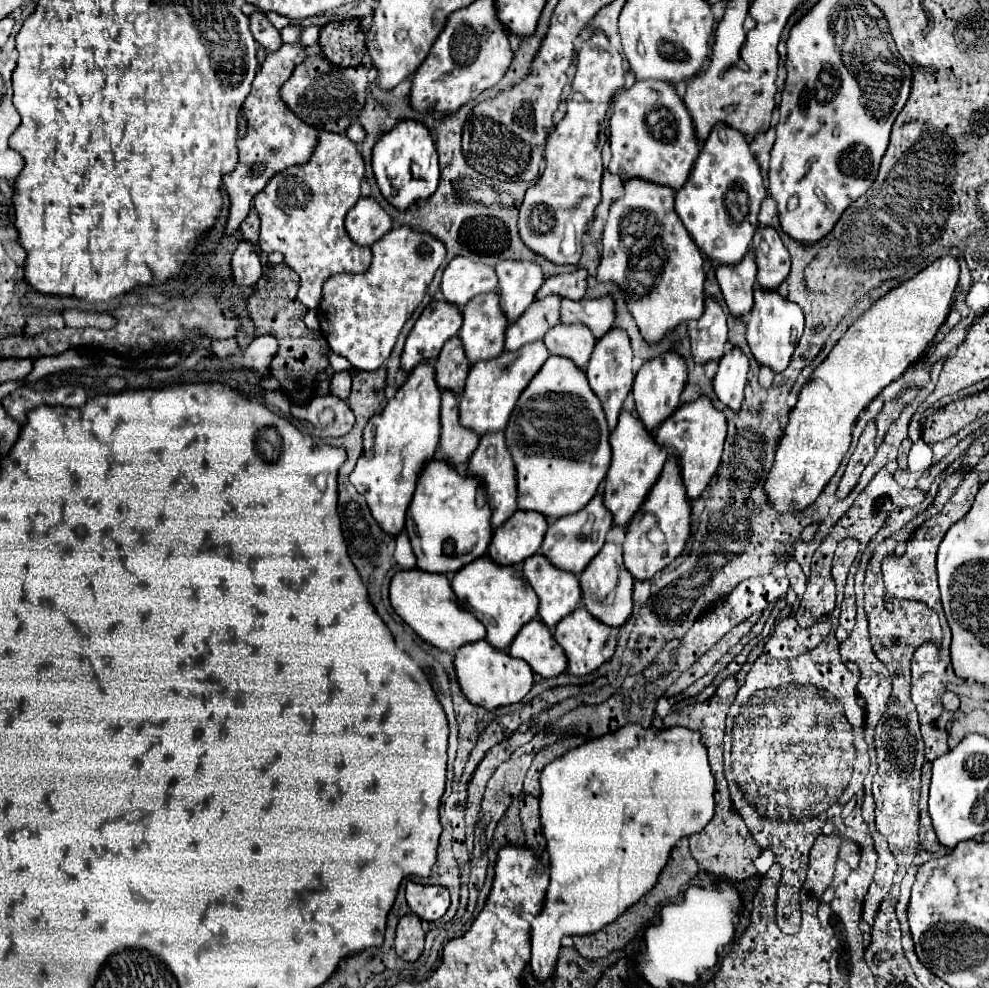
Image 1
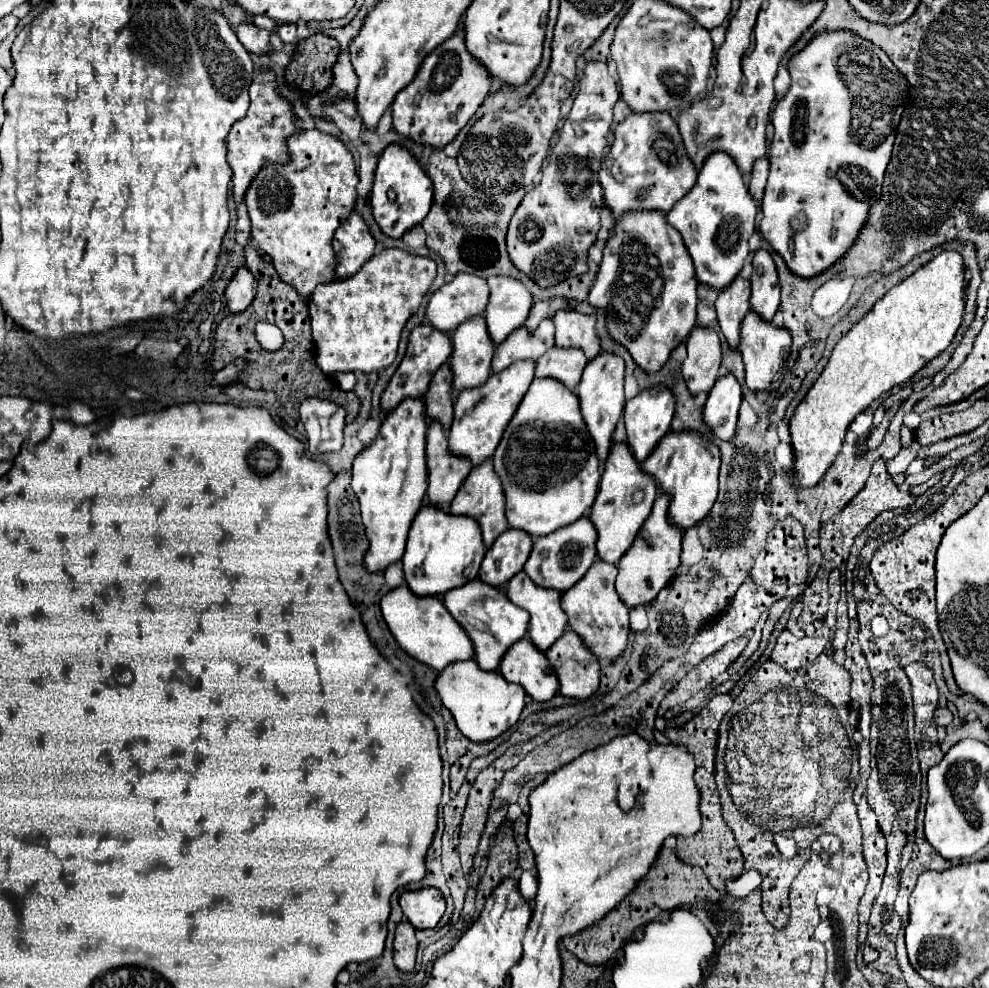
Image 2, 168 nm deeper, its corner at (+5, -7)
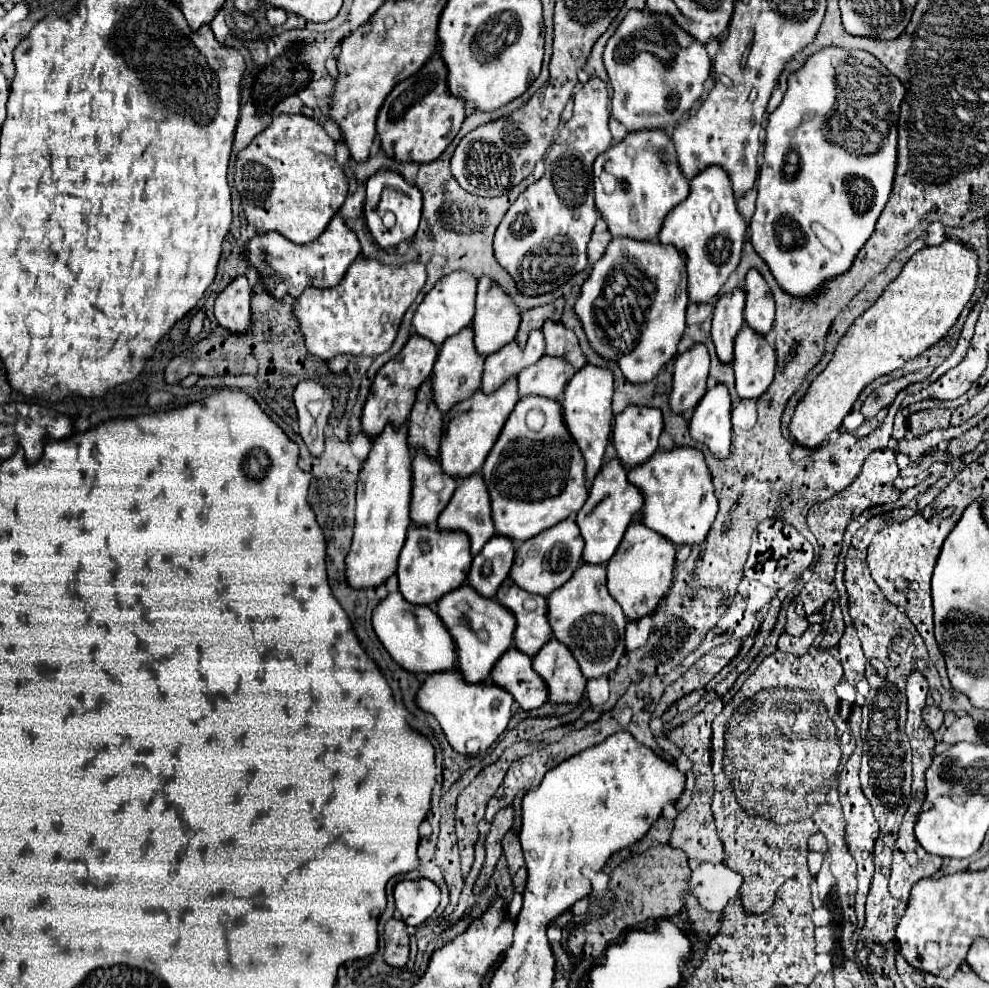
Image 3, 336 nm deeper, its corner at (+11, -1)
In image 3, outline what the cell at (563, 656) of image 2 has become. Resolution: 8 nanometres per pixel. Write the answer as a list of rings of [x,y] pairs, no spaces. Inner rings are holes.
[[[551,638],[537,658],[533,658],[533,670],[543,678],[549,688],[549,702],[553,704],[575,704],[581,700],[585,692],[585,678],[581,678],[581,670],[577,662],[573,662],[573,654]]]

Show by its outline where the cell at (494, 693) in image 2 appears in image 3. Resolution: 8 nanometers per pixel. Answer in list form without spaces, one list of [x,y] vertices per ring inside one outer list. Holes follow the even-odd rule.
[[[457,670],[427,676],[417,692],[415,702],[423,712],[437,718],[451,748],[461,756],[485,752],[505,732],[513,706],[513,698],[509,698],[505,690],[497,690],[497,686],[491,686],[491,682],[469,686],[457,678]]]

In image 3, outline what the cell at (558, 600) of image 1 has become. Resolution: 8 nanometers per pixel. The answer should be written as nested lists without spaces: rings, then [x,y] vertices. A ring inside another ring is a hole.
[[[507,578],[499,586],[495,600],[513,612],[517,620],[513,634],[515,648],[533,658],[551,640],[545,598],[537,598],[521,590],[511,578]]]

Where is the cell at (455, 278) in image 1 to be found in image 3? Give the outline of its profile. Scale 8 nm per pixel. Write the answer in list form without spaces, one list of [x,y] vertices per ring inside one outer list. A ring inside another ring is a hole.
[[[451,272],[425,296],[413,316],[413,328],[419,336],[431,340],[435,346],[441,346],[449,336],[461,332],[469,326],[469,318],[473,318],[473,294],[477,292],[477,280],[465,272]]]

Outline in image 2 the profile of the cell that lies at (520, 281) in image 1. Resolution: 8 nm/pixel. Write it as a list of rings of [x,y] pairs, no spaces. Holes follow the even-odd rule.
[[[489,276],[487,284],[491,288],[491,296],[485,308],[485,320],[491,340],[501,344],[525,322],[533,306],[533,296],[521,280],[509,276]]]

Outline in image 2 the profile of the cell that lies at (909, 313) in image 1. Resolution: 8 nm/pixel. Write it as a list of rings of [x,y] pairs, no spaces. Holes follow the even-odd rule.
[[[945,250],[939,256],[935,256],[931,262],[921,266],[915,274],[911,274],[901,284],[893,286],[869,314],[863,316],[833,348],[831,358],[821,372],[821,376],[815,380],[815,384],[805,394],[803,402],[795,408],[795,414],[791,418],[791,446],[795,450],[793,458],[793,470],[789,472],[787,480],[797,488],[813,488],[823,478],[823,474],[829,470],[829,466],[835,462],[835,456],[841,452],[841,444],[845,440],[849,424],[855,420],[857,414],[867,410],[871,402],[891,388],[907,382],[913,378],[915,372],[919,372],[929,360],[933,360],[937,354],[941,354],[953,340],[965,308],[965,288],[963,288],[963,258],[957,252]]]

